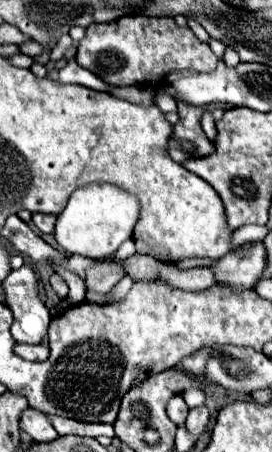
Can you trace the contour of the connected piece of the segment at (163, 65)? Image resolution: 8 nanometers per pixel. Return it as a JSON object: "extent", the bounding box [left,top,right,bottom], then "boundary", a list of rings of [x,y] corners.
{"extent":[77,17,217,89],"boundary":[[[123,17],[107,25],[91,25],[77,47],[77,63],[113,87],[141,85],[159,89],[165,85],[167,73],[195,69],[209,73],[217,67],[217,55],[209,45],[201,43],[189,27],[177,27],[171,17]]]}

